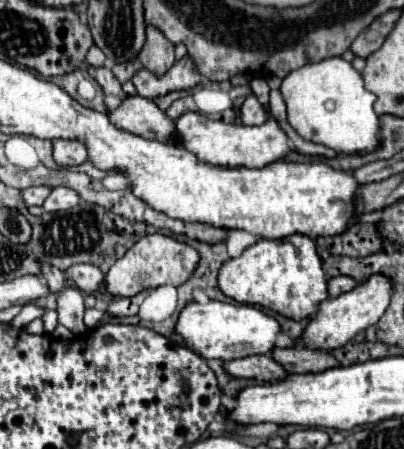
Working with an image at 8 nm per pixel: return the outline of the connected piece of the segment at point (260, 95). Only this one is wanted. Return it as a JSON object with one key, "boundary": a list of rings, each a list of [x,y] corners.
{"boundary":[[[253,78],[249,82],[249,88],[251,88],[253,96],[257,96],[257,100],[269,110],[269,86],[267,86],[267,82],[263,78]]]}

